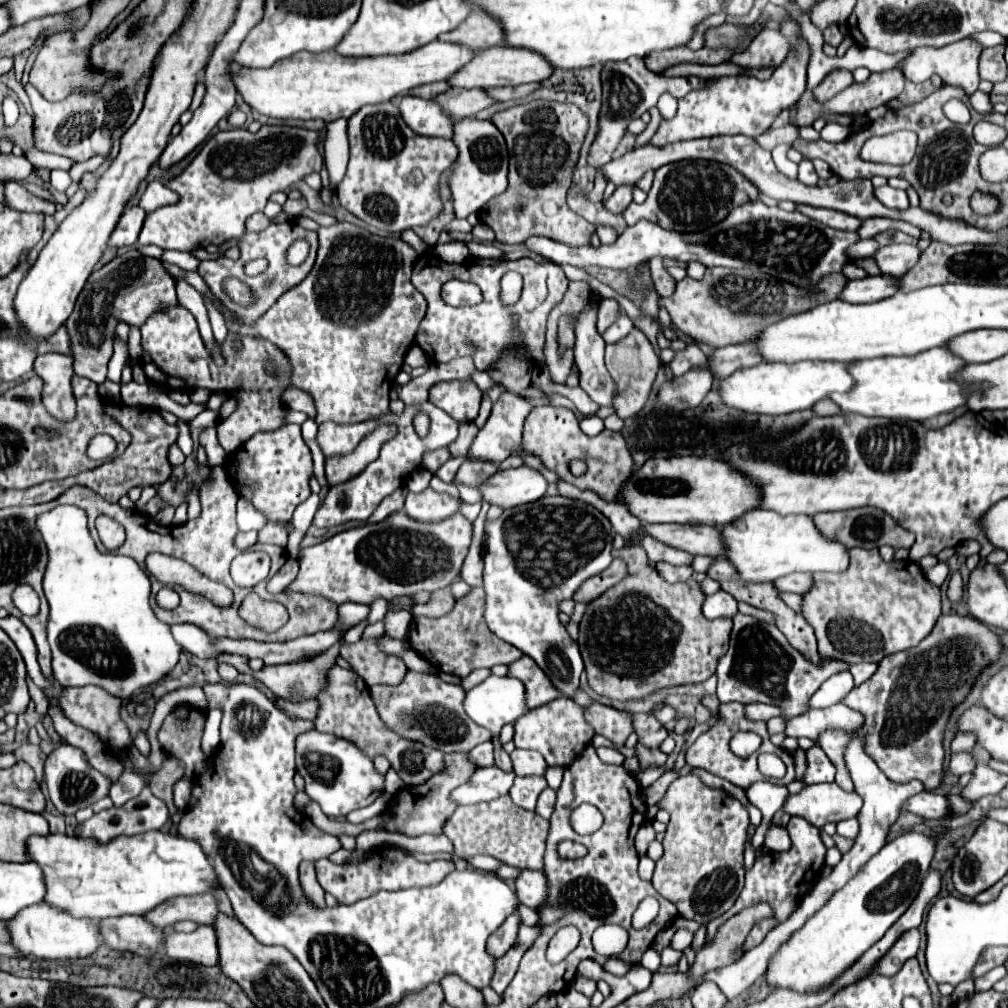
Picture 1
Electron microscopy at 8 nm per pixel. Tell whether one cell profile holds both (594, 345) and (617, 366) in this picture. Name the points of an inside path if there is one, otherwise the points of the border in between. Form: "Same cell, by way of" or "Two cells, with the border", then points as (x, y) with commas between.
Two cells, with the border (606, 343), (605, 365), (608, 369), (608, 372), (610, 373), (610, 376), (615, 380), (617, 386), (617, 395), (615, 395), (612, 406)

